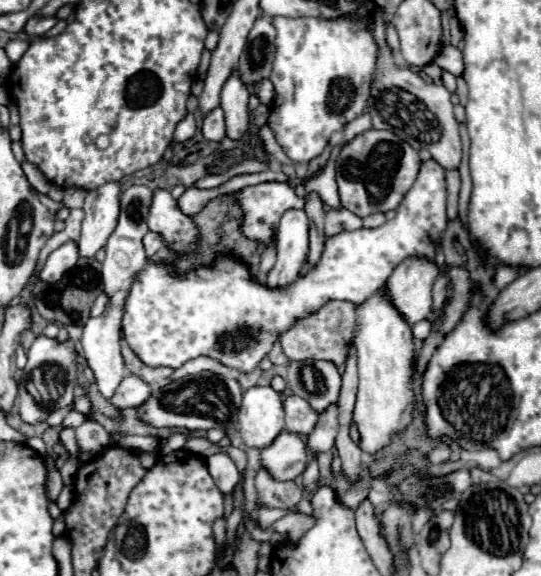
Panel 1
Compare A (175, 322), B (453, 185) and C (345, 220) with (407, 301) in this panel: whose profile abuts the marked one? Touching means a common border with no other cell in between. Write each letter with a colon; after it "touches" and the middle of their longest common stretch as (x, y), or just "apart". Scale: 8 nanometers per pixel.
A: touches (405, 259)
B: apart
C: apart

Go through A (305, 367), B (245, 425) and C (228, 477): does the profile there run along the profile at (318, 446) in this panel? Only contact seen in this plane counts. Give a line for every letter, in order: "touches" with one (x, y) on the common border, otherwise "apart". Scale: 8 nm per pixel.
A: touches (328, 408)
B: apart
C: apart

